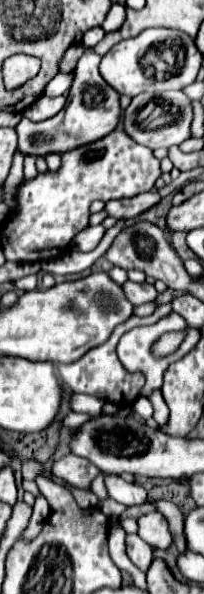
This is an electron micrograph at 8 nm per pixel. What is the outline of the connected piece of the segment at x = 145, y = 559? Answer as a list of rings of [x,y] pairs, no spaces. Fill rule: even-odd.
[[[126,535],[126,553],[138,569],[148,571],[152,563],[152,549],[138,535]]]

